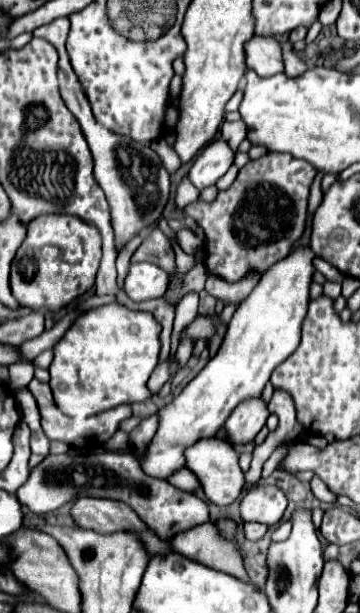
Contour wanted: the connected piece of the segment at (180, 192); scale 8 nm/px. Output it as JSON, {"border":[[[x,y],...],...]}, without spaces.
{"border":[[[185,176],[183,182],[181,182],[179,188],[177,188],[177,194],[175,194],[175,206],[177,206],[177,210],[183,212],[183,208],[185,208],[187,204],[195,202],[197,198],[199,198],[199,190],[197,190],[197,188],[189,182],[189,178]]]}

